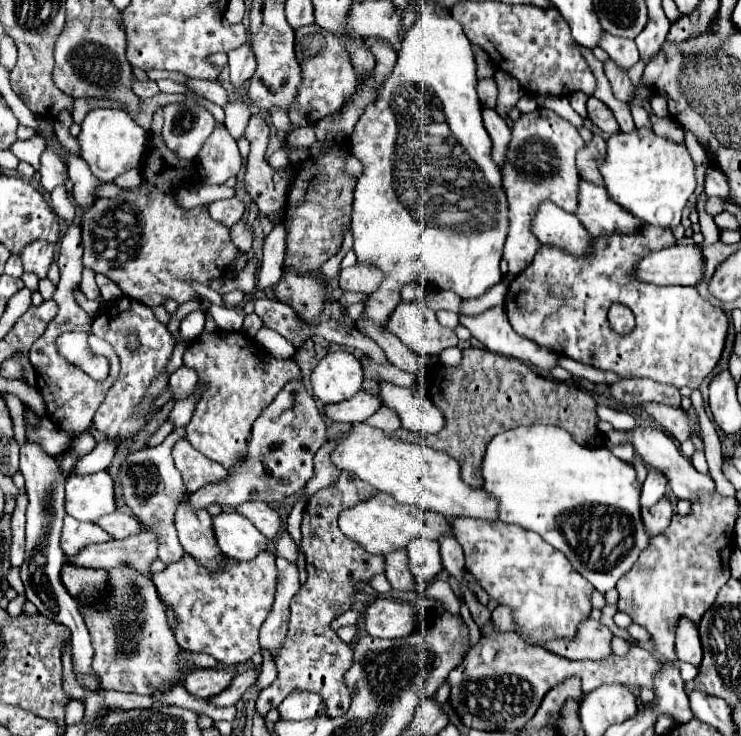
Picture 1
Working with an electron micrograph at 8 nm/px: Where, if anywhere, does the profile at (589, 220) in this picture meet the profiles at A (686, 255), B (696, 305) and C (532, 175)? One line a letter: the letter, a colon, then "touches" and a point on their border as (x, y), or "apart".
A: apart
B: touches (620, 232)
C: touches (577, 196)

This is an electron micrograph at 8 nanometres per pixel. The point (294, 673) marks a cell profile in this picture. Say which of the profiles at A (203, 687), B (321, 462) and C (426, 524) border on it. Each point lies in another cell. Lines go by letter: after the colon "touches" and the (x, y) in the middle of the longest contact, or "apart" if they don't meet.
A: apart
B: touches (327, 486)
C: touches (352, 537)

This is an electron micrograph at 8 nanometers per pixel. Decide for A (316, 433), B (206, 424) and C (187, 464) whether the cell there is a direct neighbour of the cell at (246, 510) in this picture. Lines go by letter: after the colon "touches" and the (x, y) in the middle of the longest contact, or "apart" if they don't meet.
A: touches (255, 500)
B: apart
C: apart

